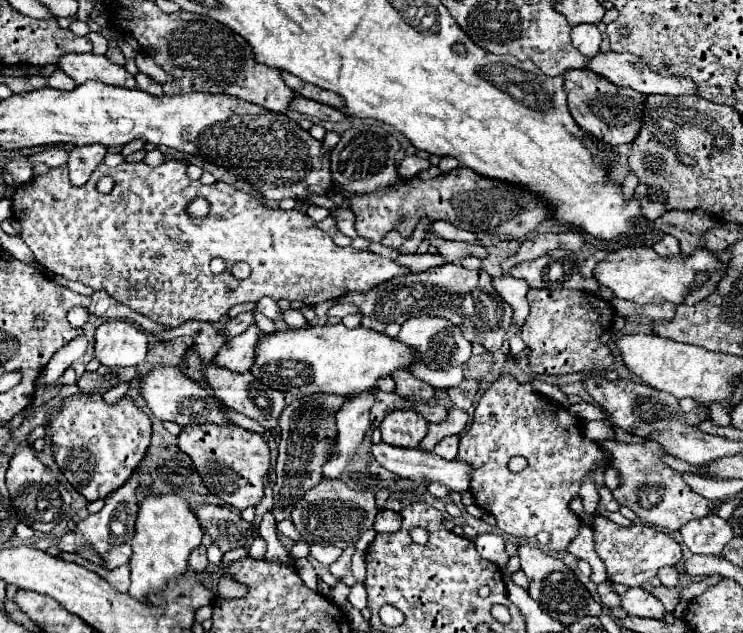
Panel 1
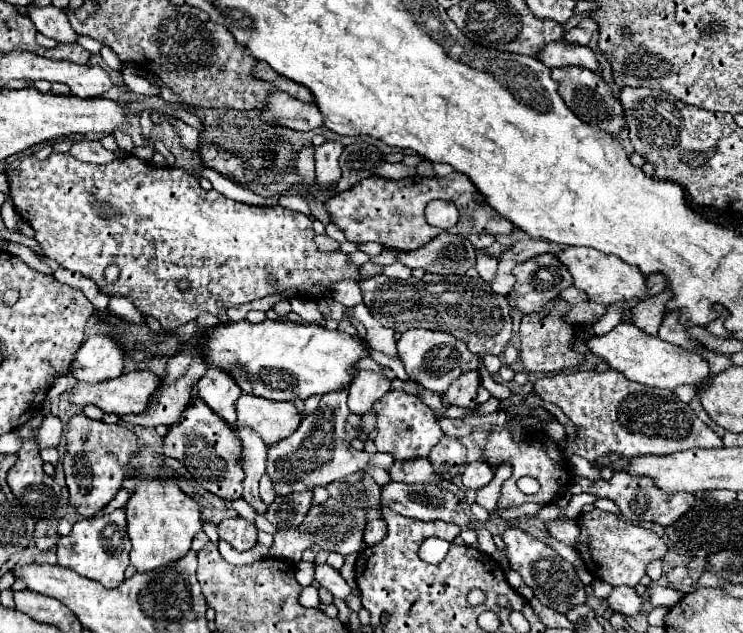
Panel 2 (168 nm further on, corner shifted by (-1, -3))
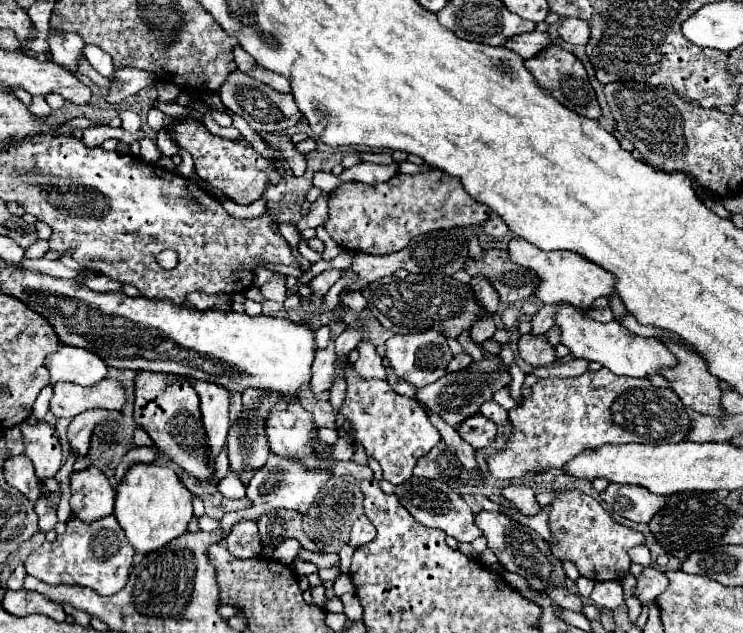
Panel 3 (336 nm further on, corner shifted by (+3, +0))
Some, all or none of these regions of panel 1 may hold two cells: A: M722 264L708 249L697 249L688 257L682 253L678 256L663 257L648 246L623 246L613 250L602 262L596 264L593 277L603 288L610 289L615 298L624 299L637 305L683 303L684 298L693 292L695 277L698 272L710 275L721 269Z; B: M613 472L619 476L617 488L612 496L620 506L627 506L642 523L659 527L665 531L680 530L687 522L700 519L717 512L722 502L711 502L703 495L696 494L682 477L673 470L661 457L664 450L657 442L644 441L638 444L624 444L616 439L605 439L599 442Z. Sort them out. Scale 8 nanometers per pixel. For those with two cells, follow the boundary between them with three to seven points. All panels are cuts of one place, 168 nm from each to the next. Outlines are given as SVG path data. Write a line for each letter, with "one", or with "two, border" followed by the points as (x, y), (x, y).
A: one
B: one

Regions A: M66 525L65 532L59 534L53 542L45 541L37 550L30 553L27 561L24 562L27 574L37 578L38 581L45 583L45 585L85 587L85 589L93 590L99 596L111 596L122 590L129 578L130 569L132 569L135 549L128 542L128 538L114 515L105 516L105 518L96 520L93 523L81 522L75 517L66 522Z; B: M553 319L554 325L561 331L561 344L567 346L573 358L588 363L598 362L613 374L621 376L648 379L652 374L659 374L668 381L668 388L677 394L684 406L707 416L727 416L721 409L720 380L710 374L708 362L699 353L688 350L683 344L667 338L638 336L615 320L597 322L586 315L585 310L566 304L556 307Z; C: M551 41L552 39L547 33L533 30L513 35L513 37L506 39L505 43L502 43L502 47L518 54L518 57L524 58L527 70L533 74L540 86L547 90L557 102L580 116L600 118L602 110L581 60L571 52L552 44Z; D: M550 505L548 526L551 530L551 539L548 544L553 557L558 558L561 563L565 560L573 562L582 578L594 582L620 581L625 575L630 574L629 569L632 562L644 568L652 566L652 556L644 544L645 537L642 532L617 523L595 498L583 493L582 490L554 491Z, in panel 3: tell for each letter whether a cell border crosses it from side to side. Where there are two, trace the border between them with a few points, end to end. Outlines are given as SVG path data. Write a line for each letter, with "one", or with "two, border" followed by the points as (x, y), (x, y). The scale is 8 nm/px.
A: one
B: two, border (657, 339), (671, 352), (676, 360), (672, 366), (665, 366), (658, 373)
C: two, border (551, 43), (538, 51), (525, 59)
D: two, border (643, 544), (639, 543), (627, 551), (631, 562)

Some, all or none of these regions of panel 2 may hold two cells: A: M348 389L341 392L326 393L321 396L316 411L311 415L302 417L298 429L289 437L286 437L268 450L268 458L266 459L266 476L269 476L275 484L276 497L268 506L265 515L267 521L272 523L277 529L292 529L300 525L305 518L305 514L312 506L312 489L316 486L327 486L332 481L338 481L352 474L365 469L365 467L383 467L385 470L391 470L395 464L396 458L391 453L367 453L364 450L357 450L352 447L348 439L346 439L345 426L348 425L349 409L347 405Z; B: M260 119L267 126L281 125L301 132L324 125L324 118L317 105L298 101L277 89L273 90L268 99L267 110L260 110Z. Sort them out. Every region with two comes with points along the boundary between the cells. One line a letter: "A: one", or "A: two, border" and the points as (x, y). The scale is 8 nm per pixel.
A: two, border (311, 489), (305, 488), (288, 494), (276, 494)
B: one

